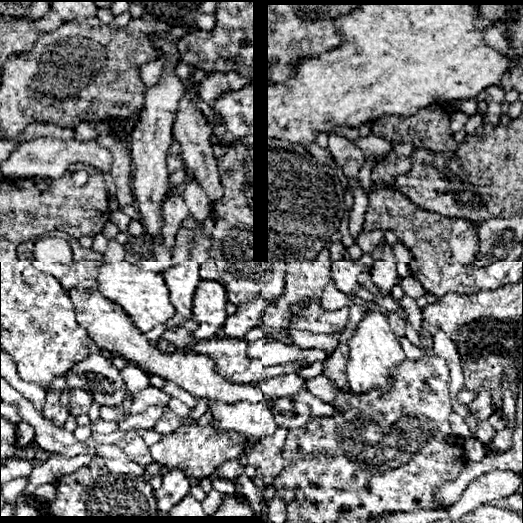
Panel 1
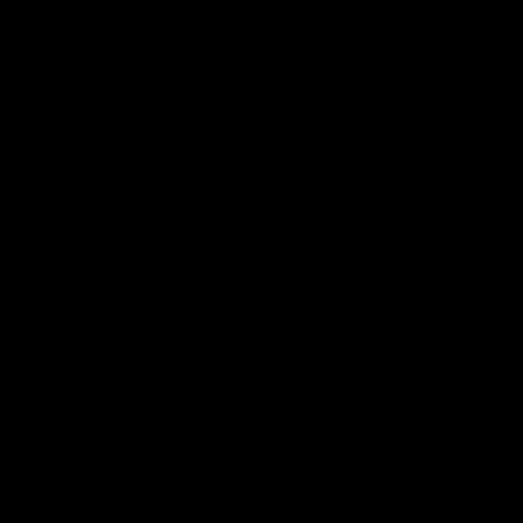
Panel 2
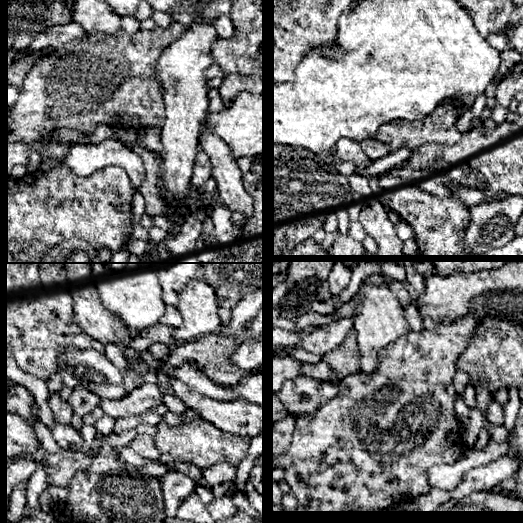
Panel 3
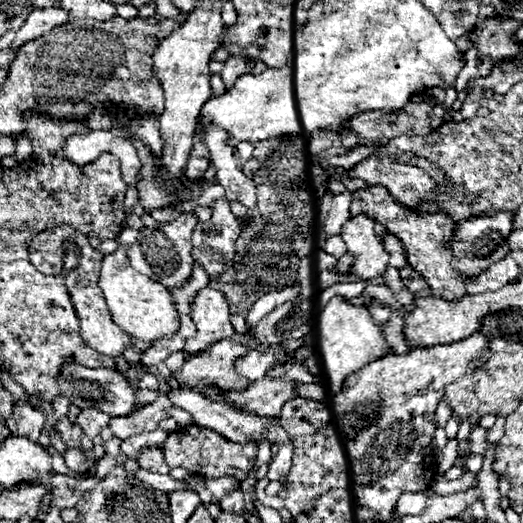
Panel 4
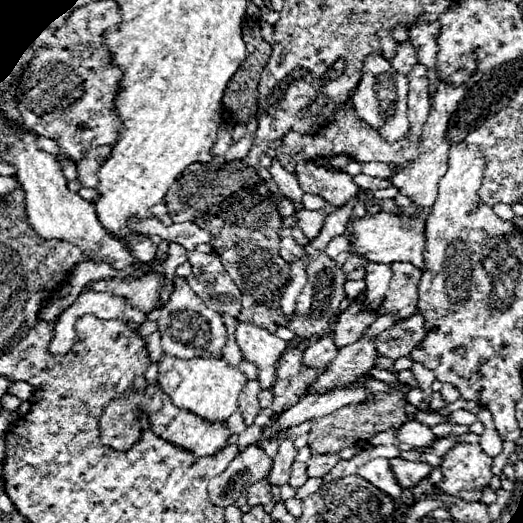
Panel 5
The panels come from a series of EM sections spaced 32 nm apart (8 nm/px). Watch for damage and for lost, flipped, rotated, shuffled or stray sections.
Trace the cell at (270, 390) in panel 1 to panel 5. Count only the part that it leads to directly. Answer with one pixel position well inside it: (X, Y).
(352, 362)

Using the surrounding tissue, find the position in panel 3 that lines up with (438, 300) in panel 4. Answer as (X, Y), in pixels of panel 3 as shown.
(439, 281)

